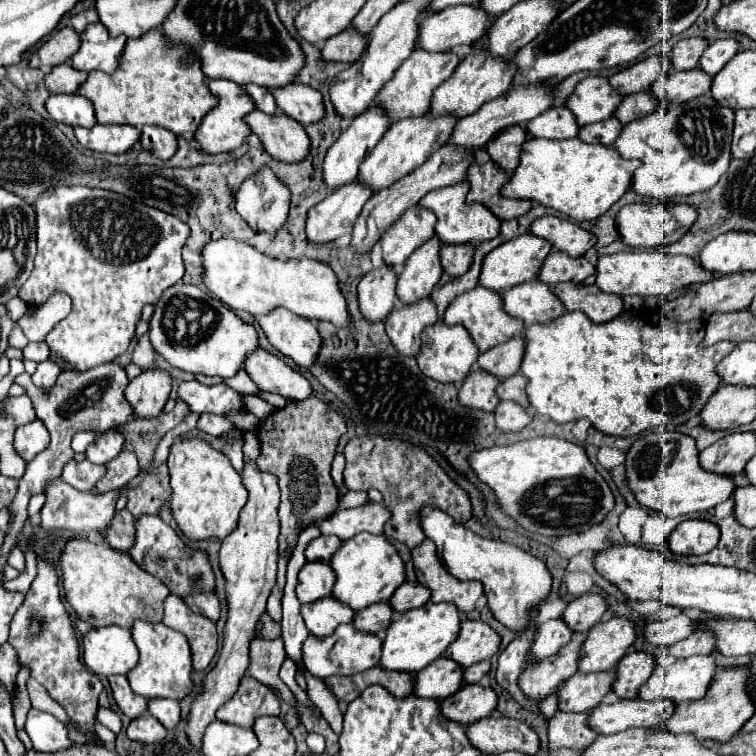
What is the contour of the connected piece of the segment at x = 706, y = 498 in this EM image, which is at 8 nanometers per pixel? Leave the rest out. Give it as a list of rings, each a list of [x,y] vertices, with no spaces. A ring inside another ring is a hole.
[[[649,432],[645,436],[639,436],[625,454],[627,486],[633,492],[635,500],[641,506],[655,510],[667,518],[705,512],[719,502],[729,500],[735,490],[733,478],[705,472],[699,466],[697,454],[699,452],[695,448],[695,440],[683,436],[681,432]]]

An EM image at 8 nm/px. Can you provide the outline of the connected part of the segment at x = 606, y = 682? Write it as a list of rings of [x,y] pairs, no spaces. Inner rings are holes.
[[[615,672],[573,674],[557,692],[557,708],[561,712],[585,712],[595,708],[607,692],[611,692]]]

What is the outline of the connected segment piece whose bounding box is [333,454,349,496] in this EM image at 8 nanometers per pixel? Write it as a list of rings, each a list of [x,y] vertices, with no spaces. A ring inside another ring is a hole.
[[[337,454],[333,460],[333,480],[335,480],[341,496],[345,496],[349,492],[343,488],[343,468],[345,468],[345,458],[343,458],[343,454]]]

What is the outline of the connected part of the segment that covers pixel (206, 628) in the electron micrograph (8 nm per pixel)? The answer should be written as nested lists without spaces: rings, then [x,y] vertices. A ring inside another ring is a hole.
[[[173,594],[165,598],[163,622],[169,628],[179,630],[187,636],[189,646],[191,646],[193,670],[201,672],[201,670],[209,668],[209,664],[219,648],[219,636],[217,636],[215,624],[211,620],[205,620],[205,616],[197,616],[197,614],[189,612],[185,602]]]

